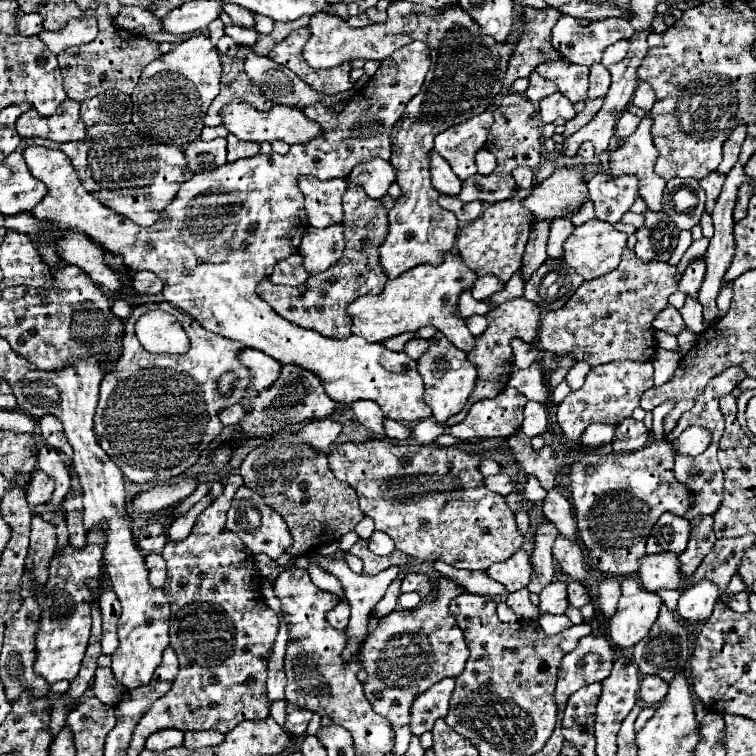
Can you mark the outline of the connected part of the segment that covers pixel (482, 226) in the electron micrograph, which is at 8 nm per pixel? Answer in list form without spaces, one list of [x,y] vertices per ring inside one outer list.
[[[520,166],[512,174],[516,180],[516,186],[520,188],[518,194],[514,194],[508,200],[492,204],[480,218],[466,224],[458,234],[458,252],[462,254],[464,264],[468,264],[468,268],[472,268],[476,274],[494,274],[502,282],[506,282],[520,268],[522,254],[524,254],[532,220],[534,220],[532,212],[520,206],[520,200],[528,196],[530,188],[534,186],[534,172],[532,168]]]

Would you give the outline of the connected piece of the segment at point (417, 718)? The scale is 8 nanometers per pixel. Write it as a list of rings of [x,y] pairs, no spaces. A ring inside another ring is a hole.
[[[442,680],[440,684],[434,684],[424,692],[412,706],[412,734],[420,736],[426,730],[432,730],[436,718],[444,718],[448,712],[448,700],[452,696],[452,690],[456,686],[456,680]]]

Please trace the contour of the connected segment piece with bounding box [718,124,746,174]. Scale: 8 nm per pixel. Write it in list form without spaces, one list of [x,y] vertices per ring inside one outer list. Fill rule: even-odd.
[[[738,124],[732,130],[732,134],[728,136],[728,140],[724,142],[724,160],[718,166],[720,174],[728,174],[732,170],[732,164],[736,164],[736,160],[740,156],[740,148],[742,148],[744,138],[746,138],[746,124]]]

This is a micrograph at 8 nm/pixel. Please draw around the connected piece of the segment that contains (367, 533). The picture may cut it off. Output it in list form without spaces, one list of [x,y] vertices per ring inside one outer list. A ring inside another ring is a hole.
[[[364,516],[362,522],[360,522],[360,526],[356,526],[356,534],[358,534],[362,540],[368,540],[368,538],[372,536],[372,532],[374,532],[374,524],[372,524],[370,516]]]

